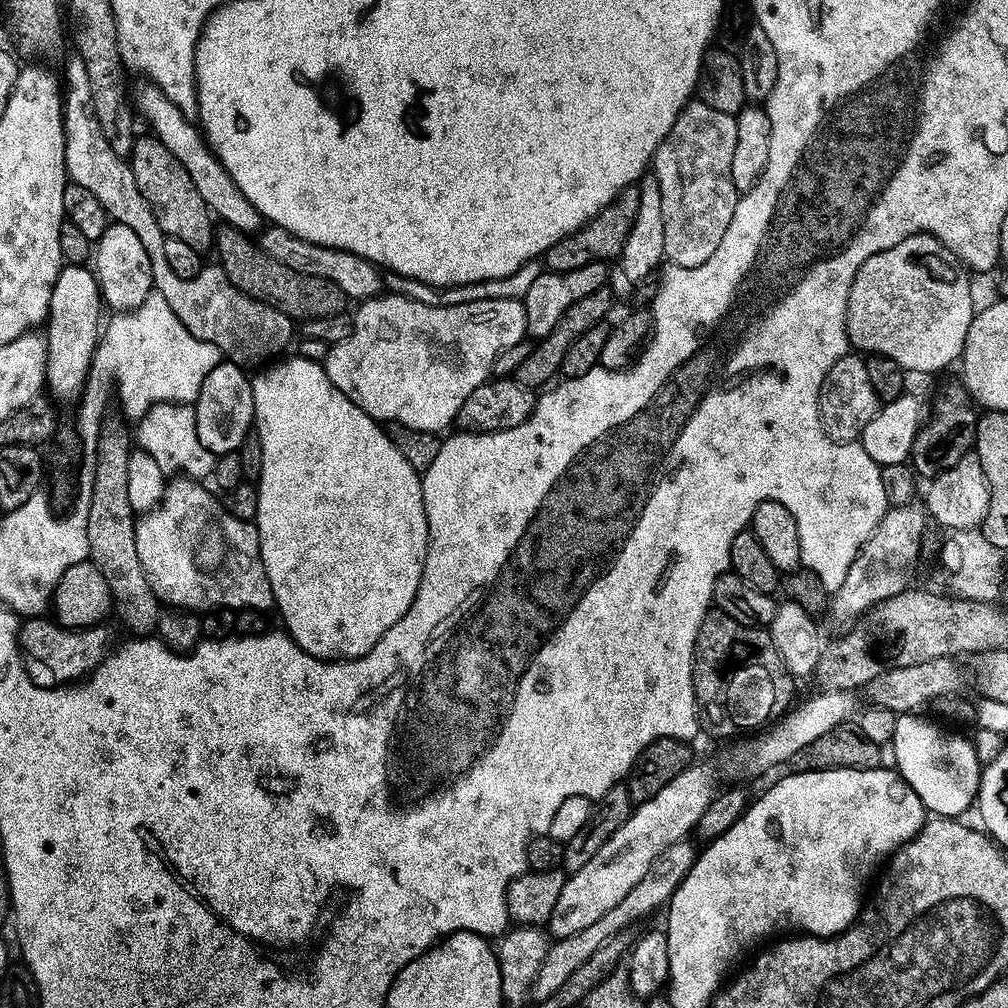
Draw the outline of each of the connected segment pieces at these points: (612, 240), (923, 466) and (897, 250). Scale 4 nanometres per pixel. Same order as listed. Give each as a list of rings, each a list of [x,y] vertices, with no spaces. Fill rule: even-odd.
[[[639,187],[623,188],[593,220],[588,220],[576,232],[571,232],[566,238],[554,242],[554,246],[550,246],[550,250],[545,252],[542,257],[543,267],[549,272],[569,272],[570,270],[578,270],[578,266],[590,266],[590,262],[615,261],[622,254],[622,250],[626,246],[626,238],[630,238],[630,230],[634,230],[634,222],[638,218],[639,201]]]
[[[959,379],[948,380],[936,392],[936,401],[930,404],[930,415],[920,425],[912,443],[910,467],[917,477],[931,478],[950,470],[954,462],[969,455],[976,447],[978,408]]]
[[[929,232],[914,234],[890,250],[866,258],[848,299],[849,345],[864,354],[894,358],[909,373],[936,372],[951,360],[959,361],[974,315],[967,275],[960,259]]]

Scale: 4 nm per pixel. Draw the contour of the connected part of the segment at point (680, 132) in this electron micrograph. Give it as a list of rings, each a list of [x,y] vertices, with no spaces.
[[[697,98],[688,101],[670,134],[658,146],[651,167],[662,196],[662,226],[666,230],[664,259],[669,265],[702,266],[718,250],[734,218],[738,199],[732,173],[734,146],[738,146],[736,116],[714,110]]]

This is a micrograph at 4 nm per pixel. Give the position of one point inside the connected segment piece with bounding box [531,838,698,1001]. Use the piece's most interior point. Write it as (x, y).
(659, 884)

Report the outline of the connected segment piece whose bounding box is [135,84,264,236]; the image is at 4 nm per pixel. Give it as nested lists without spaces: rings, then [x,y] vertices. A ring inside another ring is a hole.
[[[146,84],[146,87],[140,89],[136,100],[137,109],[139,113],[141,110],[152,126],[153,135],[160,140],[160,144],[166,146],[182,162],[182,166],[186,167],[186,172],[190,174],[194,186],[197,187],[200,197],[207,204],[210,212],[219,221],[220,219],[224,220],[222,222],[227,227],[238,229],[245,235],[257,235],[264,226],[263,216],[238,190],[238,186],[230,178],[229,172],[225,170],[208,146],[201,129],[191,119],[185,117],[183,112],[164,96],[160,88],[153,84]]]

